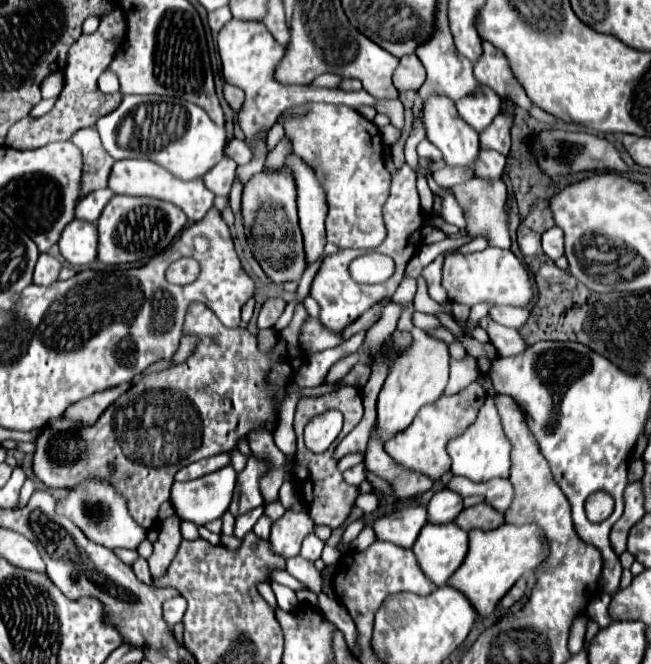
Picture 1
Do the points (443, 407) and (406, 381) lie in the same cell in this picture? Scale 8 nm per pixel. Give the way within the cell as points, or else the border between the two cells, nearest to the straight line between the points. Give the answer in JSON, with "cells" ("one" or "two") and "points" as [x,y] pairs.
{"cells":"two","points":[[384,444],[388,444],[399,433],[405,432],[405,429],[412,425],[419,409],[434,403],[443,395]]}

